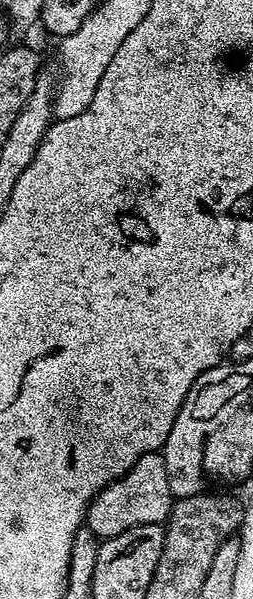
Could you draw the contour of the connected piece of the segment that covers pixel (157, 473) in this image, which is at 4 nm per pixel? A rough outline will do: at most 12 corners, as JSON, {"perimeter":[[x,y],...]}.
{"perimeter":[[164,453],[139,459],[93,497],[98,539],[164,523],[173,510]]}

